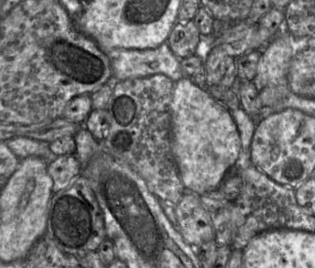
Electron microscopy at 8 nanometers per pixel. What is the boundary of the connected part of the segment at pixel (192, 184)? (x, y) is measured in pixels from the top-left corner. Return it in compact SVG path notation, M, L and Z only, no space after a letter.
M189 77L174 83L170 104L171 149L186 191L203 195L218 189L236 164L241 139L230 110Z

